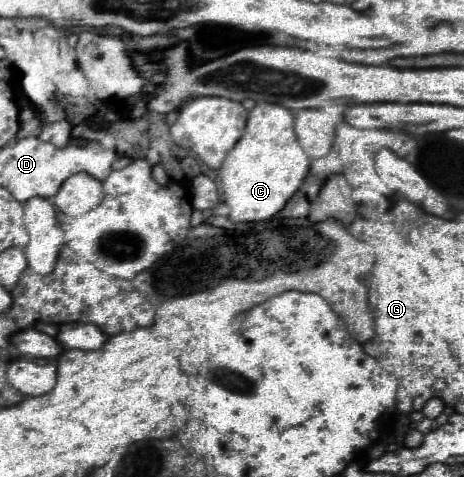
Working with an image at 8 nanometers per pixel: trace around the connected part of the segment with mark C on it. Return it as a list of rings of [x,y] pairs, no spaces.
[[[257,104],[249,112],[245,134],[239,138],[239,142],[233,146],[223,166],[219,168],[223,200],[231,210],[229,218],[233,222],[258,223],[275,216],[285,206],[287,198],[291,198],[301,188],[307,172],[309,172],[309,156],[303,152],[303,148],[297,142],[293,112],[281,104]]]

